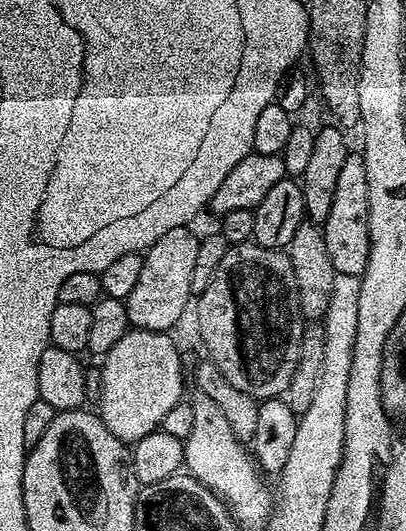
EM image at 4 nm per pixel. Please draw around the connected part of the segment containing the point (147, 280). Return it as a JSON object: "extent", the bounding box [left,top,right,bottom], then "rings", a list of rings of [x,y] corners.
{"extent":[125,226,199,331],"rings":[[[190,226],[172,228],[172,232],[164,232],[156,244],[145,251],[140,280],[136,280],[136,288],[125,298],[126,311],[131,327],[135,330],[173,331],[173,326],[182,318],[186,305],[191,305],[190,277],[196,264],[199,235],[193,234]]]}

